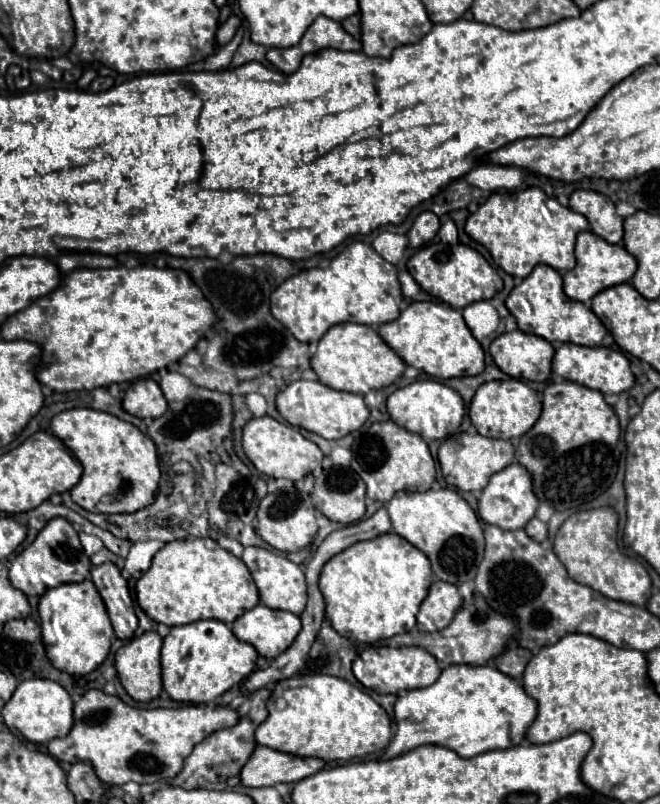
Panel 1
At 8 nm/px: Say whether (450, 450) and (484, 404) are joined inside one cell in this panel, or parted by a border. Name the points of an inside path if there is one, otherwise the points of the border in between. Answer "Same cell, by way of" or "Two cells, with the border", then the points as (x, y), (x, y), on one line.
Two cells, with the border (473, 430), (479, 432), (481, 435), (483, 435), (483, 437), (492, 437), (495, 439), (514, 441)

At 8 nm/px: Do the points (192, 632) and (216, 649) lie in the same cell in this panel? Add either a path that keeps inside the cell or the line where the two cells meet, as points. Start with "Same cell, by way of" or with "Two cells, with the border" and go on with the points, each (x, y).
Same cell, by way of (204, 641)

